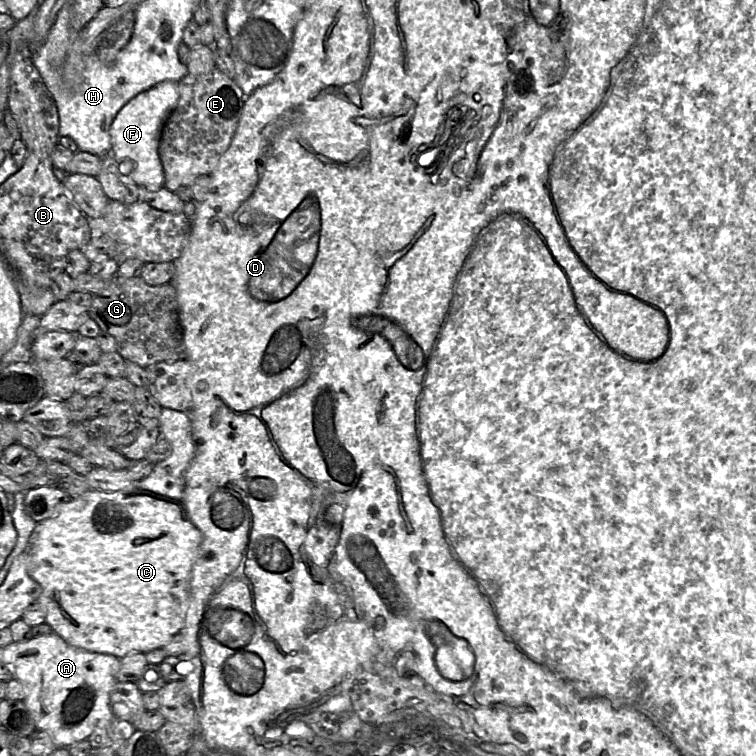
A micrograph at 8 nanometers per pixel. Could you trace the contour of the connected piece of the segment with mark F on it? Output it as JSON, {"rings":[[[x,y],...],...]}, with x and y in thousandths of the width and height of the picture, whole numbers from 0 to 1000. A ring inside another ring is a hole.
{"rings":[[[216,107],[175,130],[153,152],[147,169],[147,200],[159,226],[172,233],[183,246],[209,253],[218,243],[210,192],[216,169],[237,132],[237,111]]]}

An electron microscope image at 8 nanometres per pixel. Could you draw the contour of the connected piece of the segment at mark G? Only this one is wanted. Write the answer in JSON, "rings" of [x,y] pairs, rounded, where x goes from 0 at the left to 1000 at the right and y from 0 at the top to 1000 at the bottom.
{"rings":[[[151,365],[139,372],[139,380],[132,386],[123,390],[118,417],[131,430],[132,439],[140,439],[151,446],[153,466],[165,476],[179,479],[184,484],[193,487],[208,479],[230,479],[246,474],[234,388],[228,374],[200,378],[187,365],[175,368]]]}

